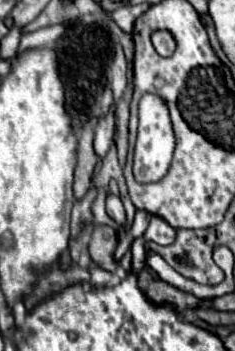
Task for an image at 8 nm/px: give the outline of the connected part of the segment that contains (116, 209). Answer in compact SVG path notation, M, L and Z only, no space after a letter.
M107 193L107 215L111 219L115 219L119 225L125 223L125 209L123 209L123 203L117 195L113 193Z

